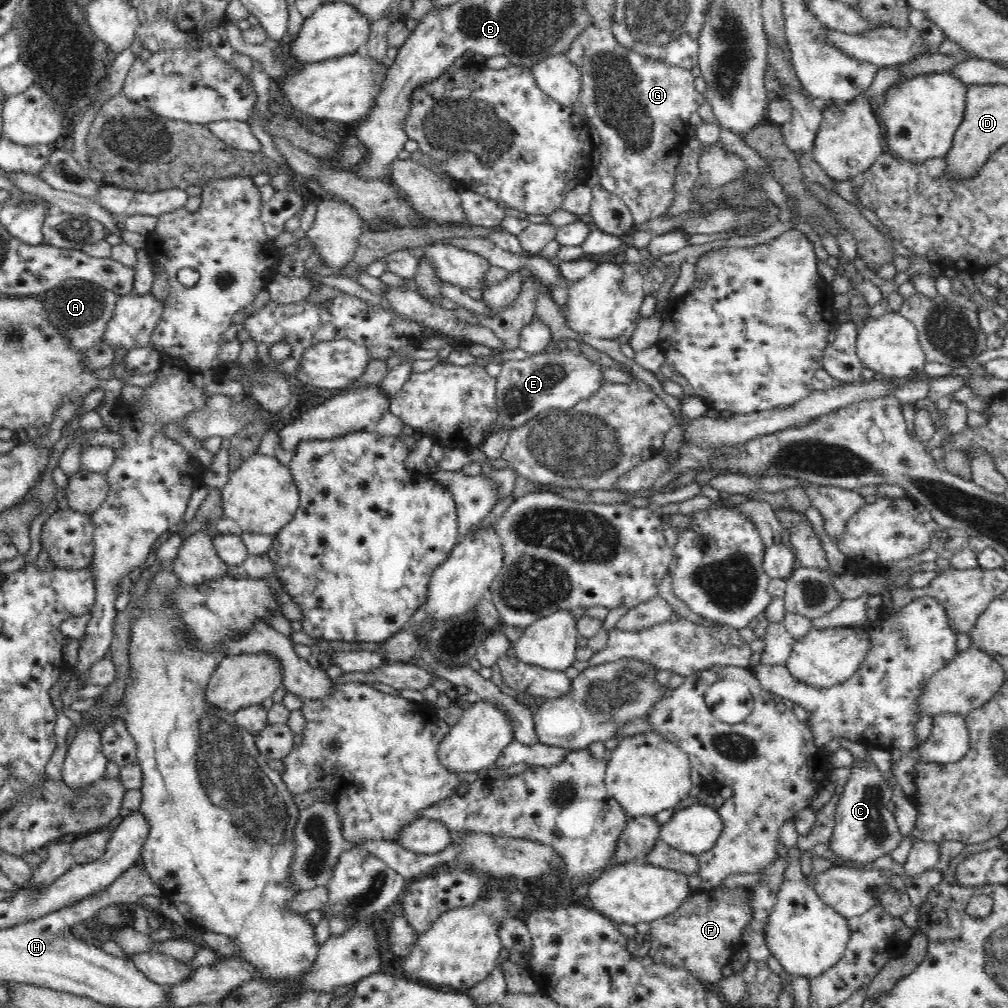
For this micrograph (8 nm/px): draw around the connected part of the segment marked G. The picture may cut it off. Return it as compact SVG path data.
M610 25L588 26L574 38L565 54L582 71L579 101L602 139L595 164L601 186L622 198L636 223L642 224L664 215L676 198L674 179L680 166L681 150L690 136L690 117L706 102L705 96L694 87L695 77L691 70L652 57L646 58L622 46L613 35Z

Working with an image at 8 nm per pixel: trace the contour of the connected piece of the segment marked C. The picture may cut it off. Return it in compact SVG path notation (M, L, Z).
M868 759L863 765L858 765L855 761L852 764L851 775L843 786L844 791L840 794L836 807L835 827L828 842L829 848L838 859L846 862L852 860L870 867L870 862L890 854L900 846L904 835L900 832L893 812L886 809L893 792L884 778L872 759Z

